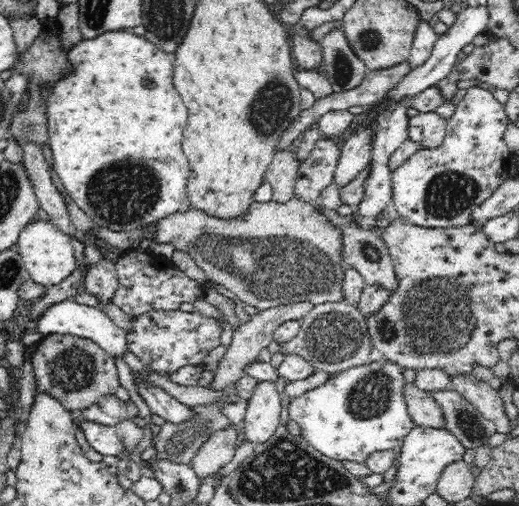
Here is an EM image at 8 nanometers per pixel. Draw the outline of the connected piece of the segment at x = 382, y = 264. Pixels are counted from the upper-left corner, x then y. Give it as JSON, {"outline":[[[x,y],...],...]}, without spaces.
{"outline":[[[355,222],[338,228],[343,238],[341,260],[344,267],[357,270],[366,285],[394,292],[398,288],[398,279],[382,236],[373,230],[363,230]]]}

